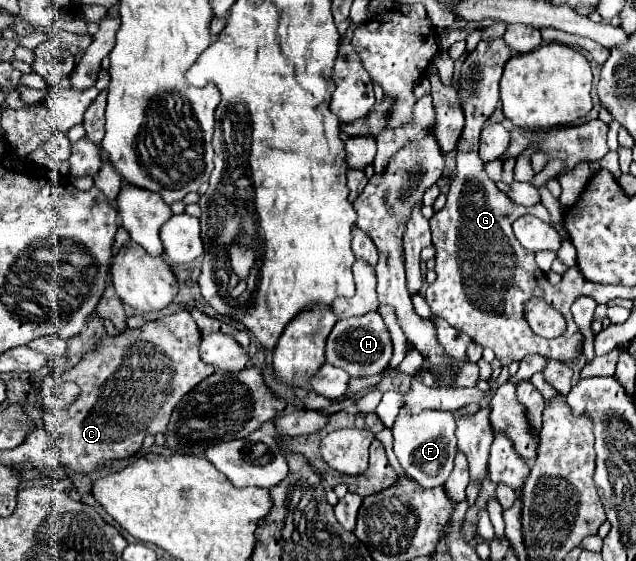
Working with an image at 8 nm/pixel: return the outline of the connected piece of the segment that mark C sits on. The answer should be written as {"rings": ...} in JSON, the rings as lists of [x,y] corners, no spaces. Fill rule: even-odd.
{"rings":[[[179,311],[175,315],[149,321],[139,329],[129,329],[113,337],[101,337],[95,351],[85,353],[73,369],[61,373],[61,381],[73,381],[79,385],[79,397],[69,405],[47,405],[47,397],[43,397],[41,419],[47,433],[57,439],[61,463],[75,473],[89,475],[105,467],[109,461],[133,457],[141,449],[141,443],[147,435],[165,433],[169,415],[173,407],[181,401],[181,397],[215,371],[201,361],[199,343],[201,333],[189,311]]]}

